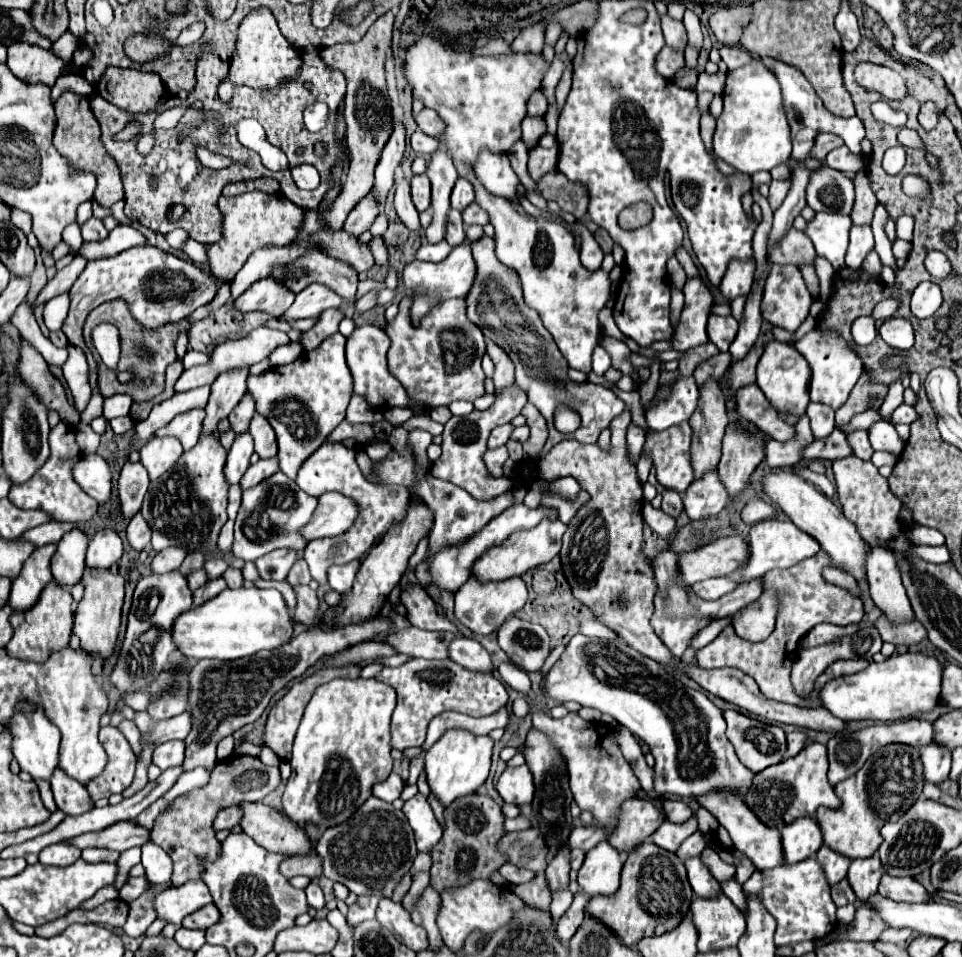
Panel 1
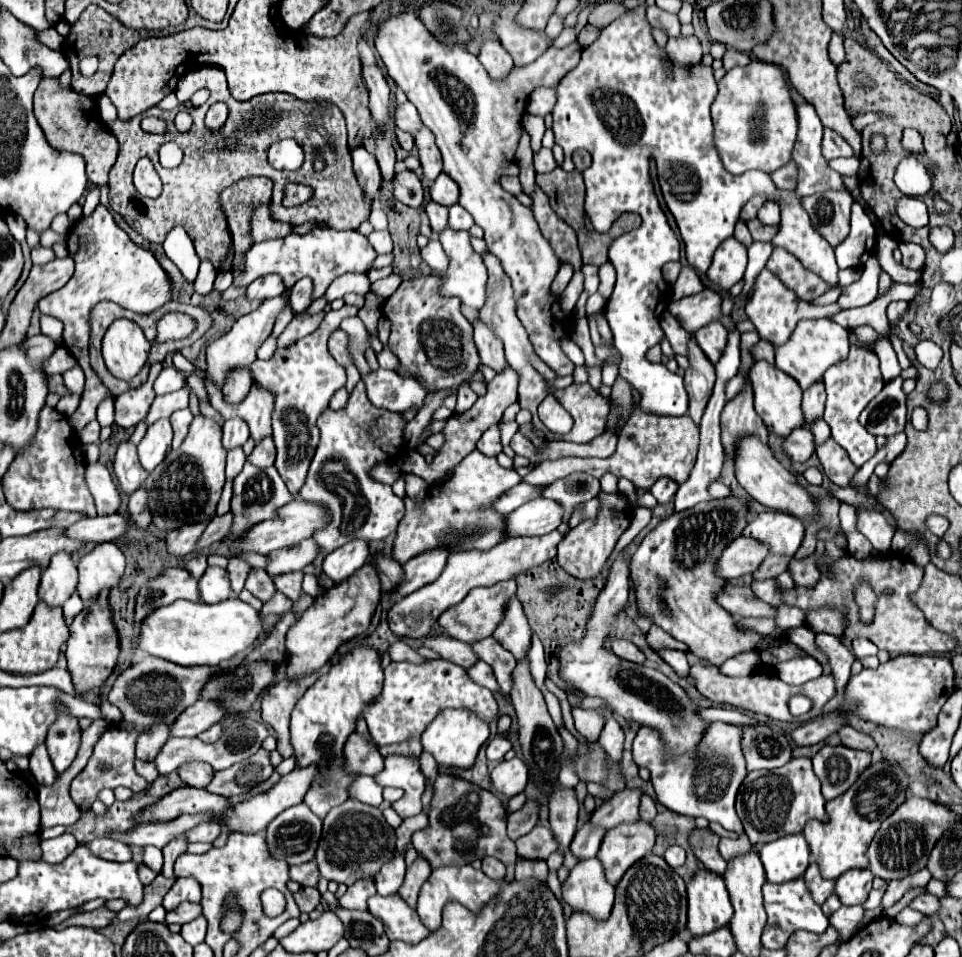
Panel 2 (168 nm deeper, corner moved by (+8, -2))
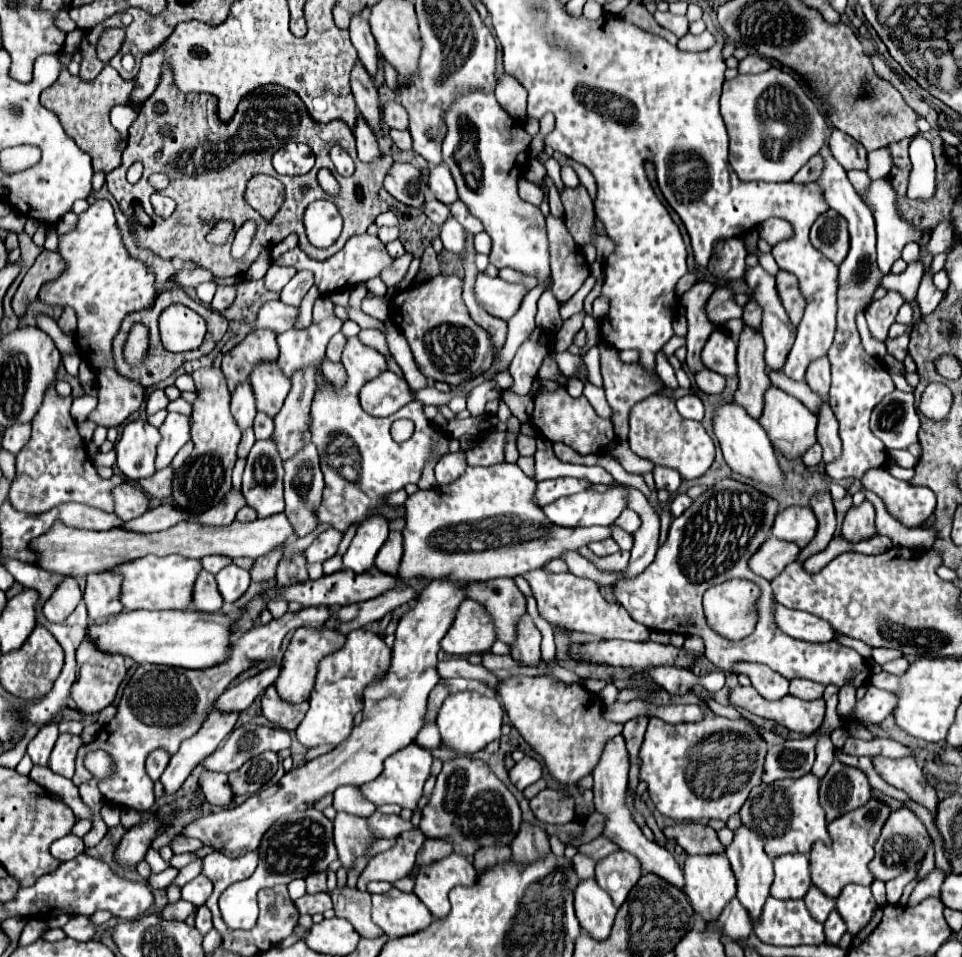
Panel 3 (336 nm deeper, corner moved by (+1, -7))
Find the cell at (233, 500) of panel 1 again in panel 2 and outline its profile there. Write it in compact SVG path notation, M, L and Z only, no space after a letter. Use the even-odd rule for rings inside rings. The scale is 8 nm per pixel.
M242 447L230 449L230 451L228 451L228 459L226 459L226 477L228 477L228 479L234 479L234 477L240 473L244 461L246 461L246 455L244 455Z

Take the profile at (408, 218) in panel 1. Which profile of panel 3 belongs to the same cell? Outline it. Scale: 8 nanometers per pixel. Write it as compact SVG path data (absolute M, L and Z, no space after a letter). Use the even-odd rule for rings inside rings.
M361 62L355 64L355 70L351 72L351 90L359 108L359 114L363 120L371 126L375 136L381 136L381 104L375 82L369 78Z

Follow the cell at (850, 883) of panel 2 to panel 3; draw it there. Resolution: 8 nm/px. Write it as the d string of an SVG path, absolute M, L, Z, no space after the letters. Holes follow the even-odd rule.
M847 884L837 898L837 912L845 920L847 932L853 936L867 926L875 910L877 910L877 902L869 886Z

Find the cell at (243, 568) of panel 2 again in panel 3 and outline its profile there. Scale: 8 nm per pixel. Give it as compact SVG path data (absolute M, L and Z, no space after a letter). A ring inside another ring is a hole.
M275 550L275 554L267 554L263 558L257 558L253 568L249 570L251 574L251 582L267 582L267 580L273 580L275 578L275 568L281 560L281 554L283 550Z

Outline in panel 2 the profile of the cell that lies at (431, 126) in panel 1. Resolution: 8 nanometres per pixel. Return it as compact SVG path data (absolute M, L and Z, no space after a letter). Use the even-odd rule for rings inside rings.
M406 101L402 105L396 105L396 109L394 109L394 125L398 129L402 129L402 131L408 131L408 133L416 133L422 127L418 111L410 105L410 101Z

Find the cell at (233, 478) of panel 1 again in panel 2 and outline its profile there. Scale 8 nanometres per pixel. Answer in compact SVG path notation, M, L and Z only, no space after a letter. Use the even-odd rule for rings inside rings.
M240 417L224 421L222 429L224 429L224 447L226 449L232 449L236 445L244 445L246 439L250 437L246 421L240 421Z

